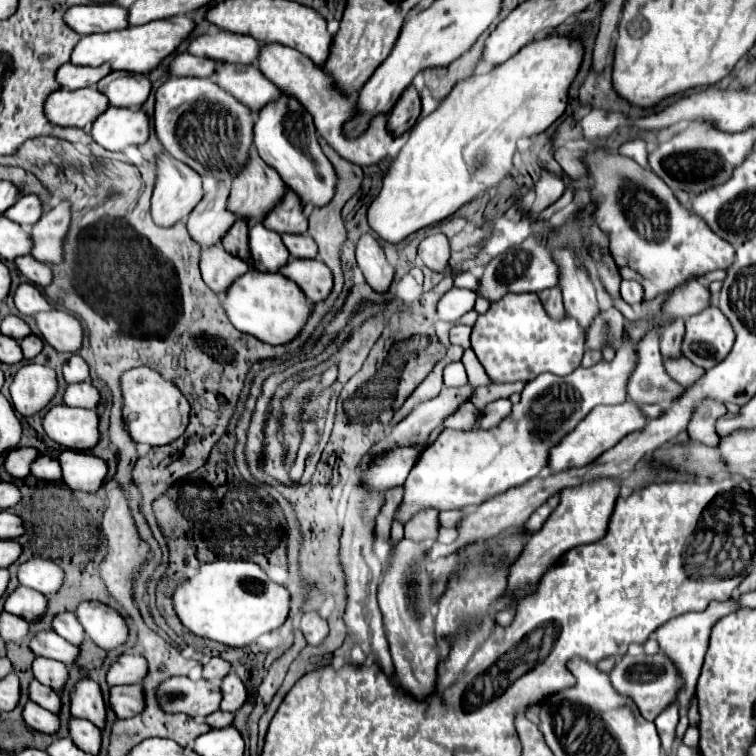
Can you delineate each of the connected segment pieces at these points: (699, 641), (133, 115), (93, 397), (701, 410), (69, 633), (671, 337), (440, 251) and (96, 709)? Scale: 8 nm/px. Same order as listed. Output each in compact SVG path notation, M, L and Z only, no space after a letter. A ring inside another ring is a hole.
M730 598L730 600L724 600L724 602L714 600L714 602L708 604L708 608L704 612L682 614L682 616L666 622L664 626L660 626L656 630L656 640L660 644L660 650L664 654L668 654L668 658L676 658L676 668L680 670L680 676L684 678L684 688L682 688L682 692L678 696L678 702L682 706L686 706L686 708L690 706L690 698L694 694L694 688L696 688L696 682L698 682L698 676L700 676L700 668L702 668L702 662L704 662L704 654L708 650L708 638L710 638L712 626L720 618L736 612L738 608L740 608L740 604L738 604L736 598Z
M110 106L90 130L92 138L106 150L120 152L126 146L140 146L150 136L150 118L142 110Z
M92 382L70 384L64 392L64 404L78 408L96 408L100 404L100 392L92 386Z
M704 398L696 410L692 412L692 418L690 418L690 424L688 424L688 434L694 442L702 442L704 446L710 446L710 448L716 448L720 438L716 436L716 430L714 430L714 422L716 418L720 418L722 414L726 412L724 404L722 402L716 402L716 400L710 400L710 398Z
M72 612L60 614L54 620L54 632L58 632L64 640L68 640L70 644L76 644L76 646L80 646L84 642L84 638L86 638L84 628L78 626L78 618Z
M678 318L676 322L666 324L660 336L660 352L664 358L680 358L682 356L682 338L684 338L684 322Z
M432 234L420 242L418 256L426 268L432 272L444 272L450 260L450 246L444 234Z
M84 678L82 682L76 684L70 710L72 710L74 718L88 720L94 726L98 726L100 730L104 730L104 726L106 726L106 704L104 704L100 686L94 680Z

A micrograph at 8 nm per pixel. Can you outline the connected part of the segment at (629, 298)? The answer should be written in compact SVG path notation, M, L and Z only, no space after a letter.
M624 280L622 282L622 288L620 288L620 294L622 298L630 304L630 306L636 306L642 302L642 286L638 282L632 282L632 280Z

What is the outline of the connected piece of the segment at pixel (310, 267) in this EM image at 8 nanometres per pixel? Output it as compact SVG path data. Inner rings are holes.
M294 258L288 262L288 266L284 266L280 270L280 274L294 280L304 290L304 294L308 296L308 300L312 304L326 300L332 292L332 286L334 286L330 268L316 258L314 260Z

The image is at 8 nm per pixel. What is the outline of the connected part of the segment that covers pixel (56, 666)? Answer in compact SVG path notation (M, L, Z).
M36 658L32 664L34 676L44 686L50 686L52 690L62 690L68 682L68 668L58 660L48 658Z

